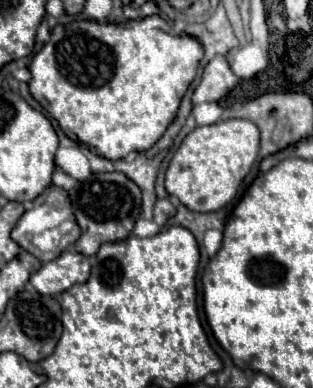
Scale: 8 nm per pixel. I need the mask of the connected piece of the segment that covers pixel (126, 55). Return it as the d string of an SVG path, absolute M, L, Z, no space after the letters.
M148 16L148 18L142 18L138 22L134 20L134 22L128 22L128 24L100 24L100 22L94 22L94 20L76 20L74 26L62 26L62 24L58 24L52 30L50 42L44 44L42 50L32 58L32 62L28 66L30 72L32 72L30 94L40 102L40 106L48 114L52 114L58 120L60 128L64 130L64 134L70 140L86 144L98 156L104 156L108 160L120 160L120 158L128 156L130 152L148 150L148 148L152 148L160 140L160 136L166 132L166 128L170 126L170 122L176 118L178 106L182 102L182 96L186 94L188 86L196 78L196 72L198 72L198 66L200 66L202 56L204 56L204 48L202 48L202 44L196 38L192 38L188 34L174 34L174 32L170 32L168 30L168 24L160 16Z

